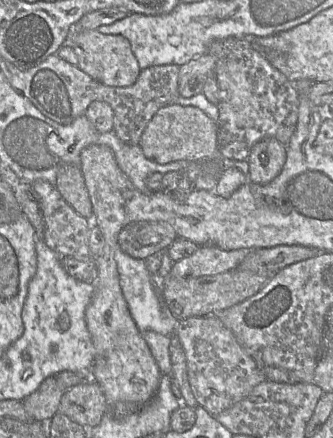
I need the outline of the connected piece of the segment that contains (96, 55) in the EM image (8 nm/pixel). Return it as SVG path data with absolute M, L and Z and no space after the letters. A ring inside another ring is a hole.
M96 29L93 30L84 30L79 32L78 34L69 37L69 32L66 38L66 45L69 45L73 48L74 52L78 57L78 67L92 77L94 80L113 87L128 87L133 85L140 72L141 68L137 62L137 59L131 49L131 45L129 41L123 37L122 35L110 35L110 34L103 34L97 31Z

